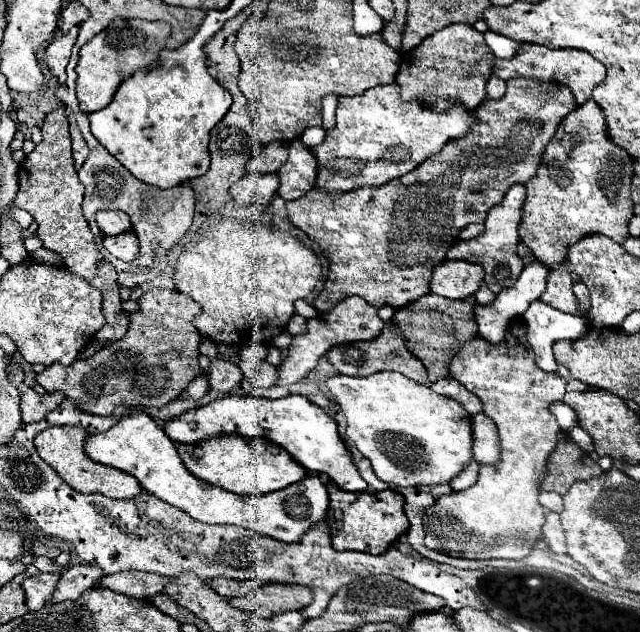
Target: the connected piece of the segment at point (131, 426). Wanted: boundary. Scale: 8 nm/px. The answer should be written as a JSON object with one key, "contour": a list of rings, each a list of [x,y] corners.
{"contour":[[[132,410],[130,414],[124,414],[110,430],[88,436],[84,450],[92,460],[128,472],[140,482],[146,492],[168,504],[178,506],[192,518],[206,524],[234,524],[250,528],[262,536],[272,536],[282,542],[298,542],[310,526],[326,518],[328,492],[318,476],[306,474],[302,482],[290,484],[272,494],[232,494],[190,474],[176,452],[176,444],[142,410]]]}

